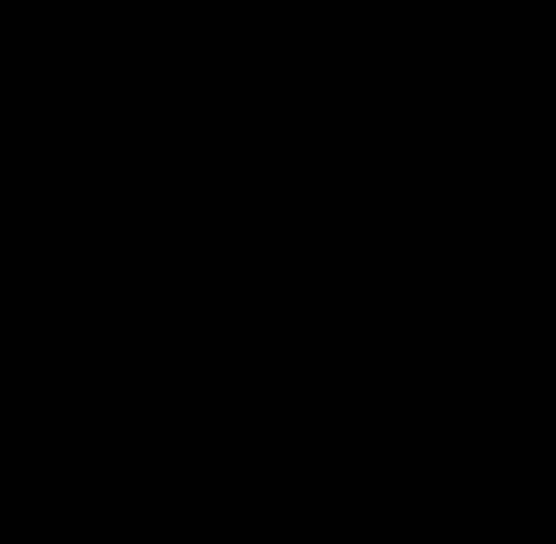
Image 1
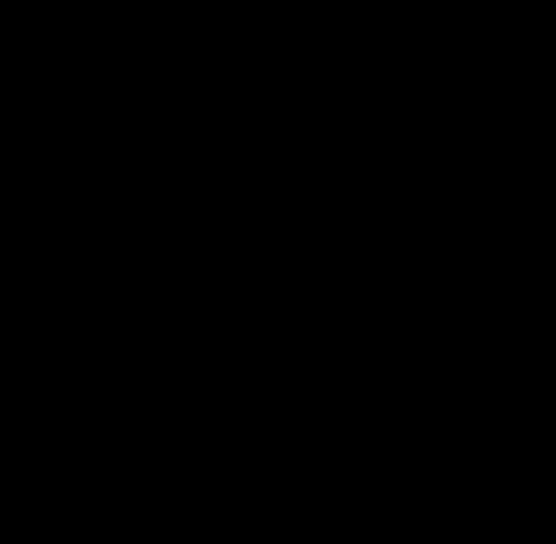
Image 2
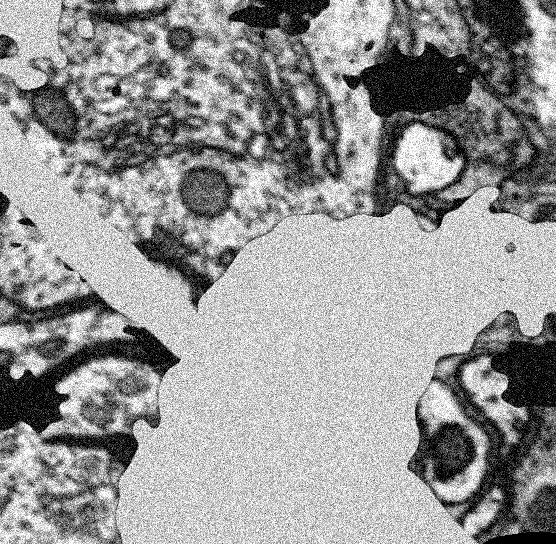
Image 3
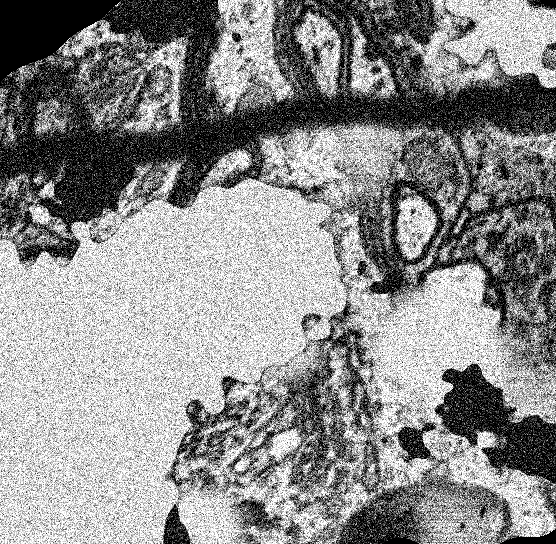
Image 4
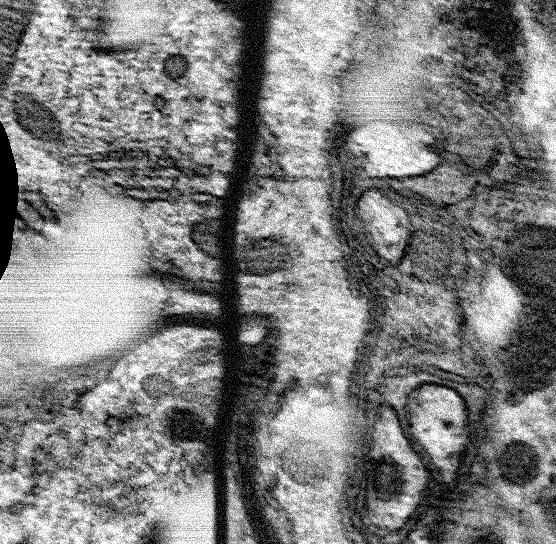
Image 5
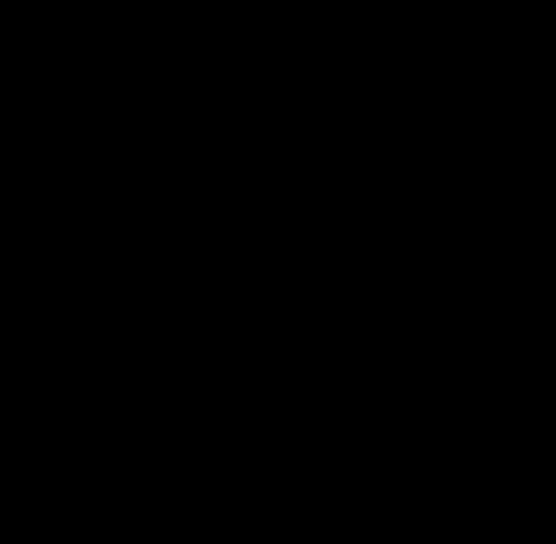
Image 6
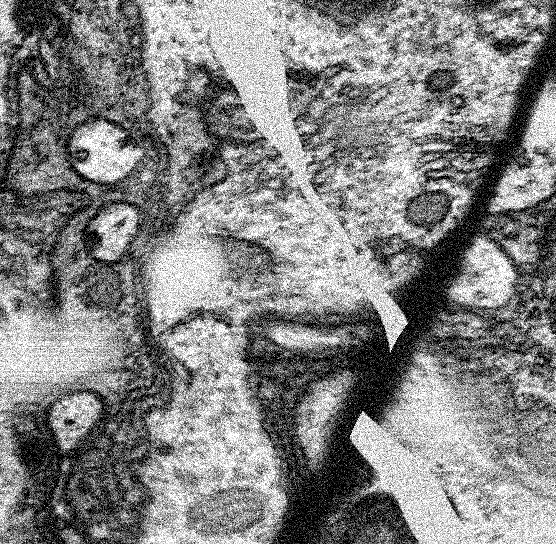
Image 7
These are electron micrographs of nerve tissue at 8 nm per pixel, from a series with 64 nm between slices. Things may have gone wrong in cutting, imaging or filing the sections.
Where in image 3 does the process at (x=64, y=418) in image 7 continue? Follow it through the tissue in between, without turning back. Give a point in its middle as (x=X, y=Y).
(x=500, y=383)

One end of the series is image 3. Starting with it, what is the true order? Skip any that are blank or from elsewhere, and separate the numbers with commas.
3, 5, 4, 7

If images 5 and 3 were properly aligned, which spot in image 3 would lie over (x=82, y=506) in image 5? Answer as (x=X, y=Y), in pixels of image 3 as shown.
(x=44, y=519)

